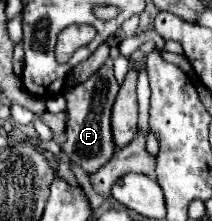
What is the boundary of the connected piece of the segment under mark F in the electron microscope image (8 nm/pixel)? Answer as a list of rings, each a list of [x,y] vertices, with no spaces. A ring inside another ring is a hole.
[[[112,58],[106,60],[106,64],[84,84],[78,84],[76,88],[68,90],[64,94],[68,108],[68,124],[66,124],[66,142],[62,144],[62,152],[66,158],[82,166],[86,172],[94,174],[98,172],[114,154],[116,146],[110,134],[110,110],[118,94],[118,84],[112,74]]]

